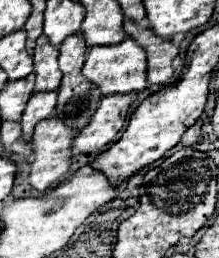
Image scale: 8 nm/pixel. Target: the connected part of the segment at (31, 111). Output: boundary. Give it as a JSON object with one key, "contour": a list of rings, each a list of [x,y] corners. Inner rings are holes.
{"contour":[[[51,91],[51,93],[35,93],[25,111],[23,111],[23,117],[21,117],[21,133],[23,133],[23,139],[25,141],[31,141],[31,135],[33,135],[33,129],[39,121],[47,119],[53,115],[53,109],[55,109],[55,103],[57,103],[57,93]]]}

